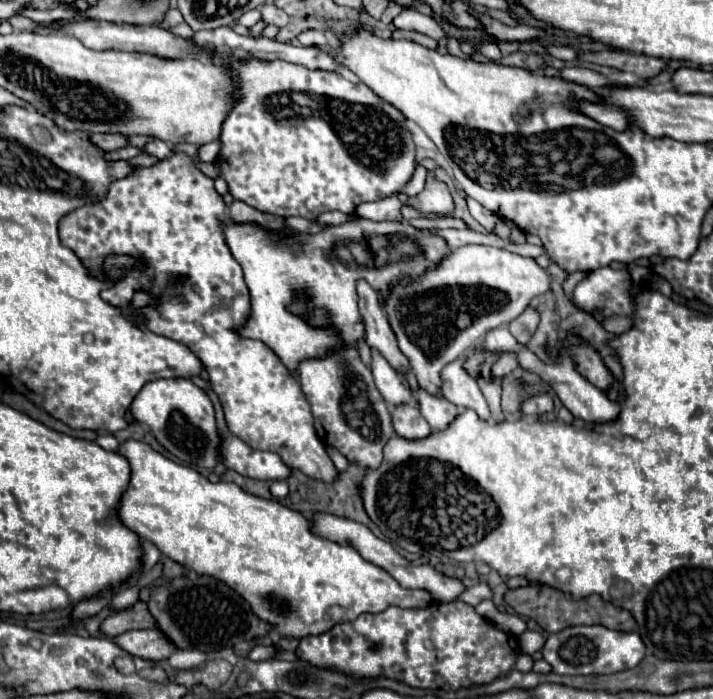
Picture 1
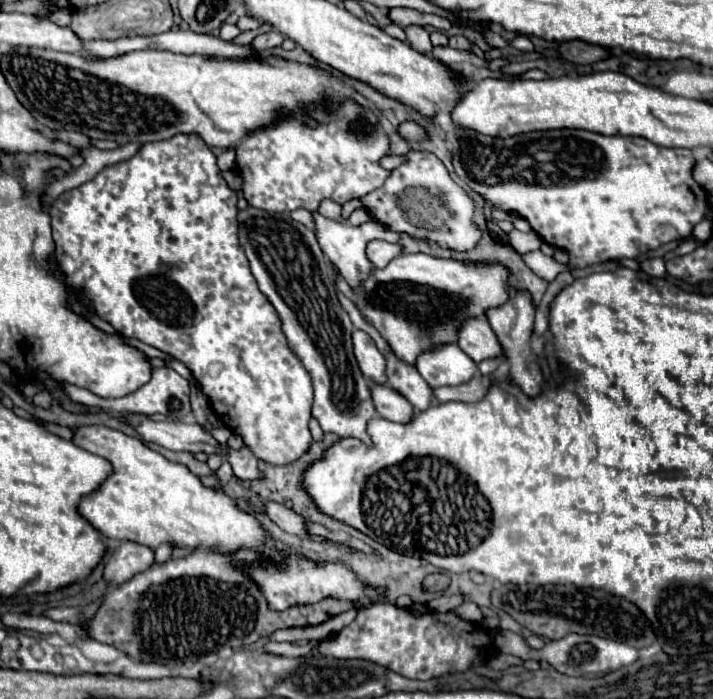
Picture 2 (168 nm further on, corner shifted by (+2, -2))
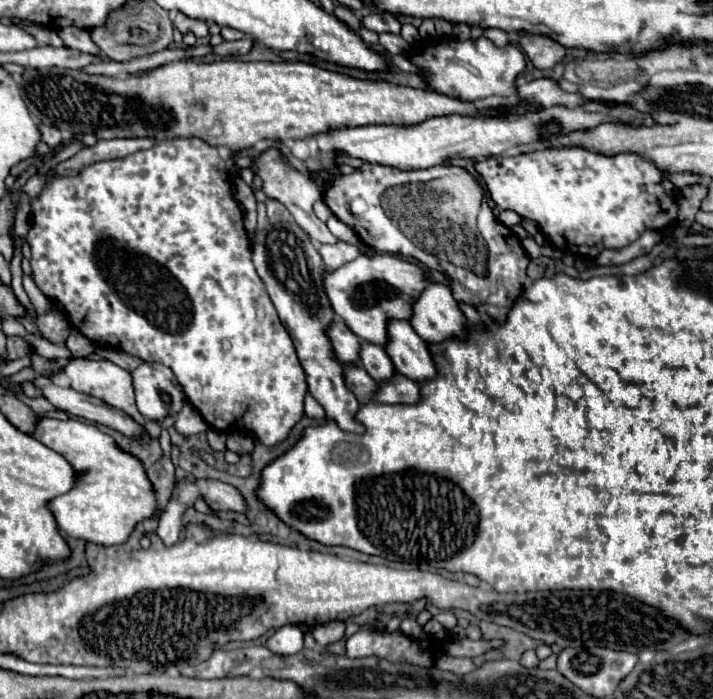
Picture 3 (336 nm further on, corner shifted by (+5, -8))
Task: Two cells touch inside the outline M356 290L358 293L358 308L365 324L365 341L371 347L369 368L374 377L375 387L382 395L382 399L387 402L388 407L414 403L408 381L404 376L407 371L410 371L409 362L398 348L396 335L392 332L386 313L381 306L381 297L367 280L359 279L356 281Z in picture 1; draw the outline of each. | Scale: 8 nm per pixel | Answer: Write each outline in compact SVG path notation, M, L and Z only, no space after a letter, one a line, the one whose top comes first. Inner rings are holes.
M367 280L356 281L356 290L358 308L365 324L365 341L371 348L377 348L392 368L404 375L410 371L409 362L398 348L396 335L381 306L381 297Z
M371 348L369 368L374 377L375 387L382 395L382 399L387 402L388 407L414 403L406 377L392 368L377 348Z

